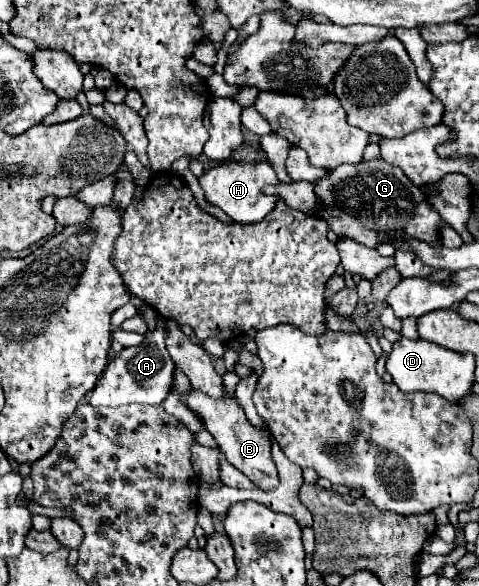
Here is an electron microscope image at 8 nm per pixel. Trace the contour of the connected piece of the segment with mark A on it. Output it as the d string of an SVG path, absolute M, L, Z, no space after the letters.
M158 318L156 330L152 332L152 336L144 338L142 344L124 348L114 360L108 362L106 370L98 378L98 384L86 396L86 402L90 406L124 406L132 402L154 406L164 402L174 382L174 362L166 352L166 344L164 344L166 332L162 332L162 320L164 318Z

